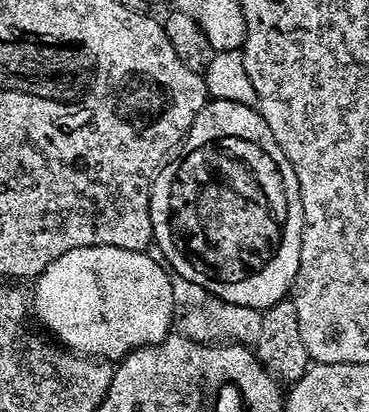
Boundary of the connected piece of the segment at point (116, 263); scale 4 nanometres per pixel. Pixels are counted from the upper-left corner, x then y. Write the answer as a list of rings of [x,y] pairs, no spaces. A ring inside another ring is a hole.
[[[79,247],[78,249],[72,249],[66,253],[62,253],[50,265],[46,265],[46,269],[42,274],[35,276],[36,292],[30,295],[31,314],[34,316],[34,319],[37,319],[45,327],[43,330],[59,346],[69,351],[75,351],[78,355],[91,357],[97,361],[119,361],[124,356],[130,354],[130,352],[139,350],[140,347],[152,347],[156,343],[161,343],[162,340],[168,338],[174,327],[172,317],[172,306],[174,305],[172,275],[169,272],[164,272],[163,265],[155,263],[150,256],[151,254],[143,251],[131,251],[130,249],[118,249],[117,247]]]

